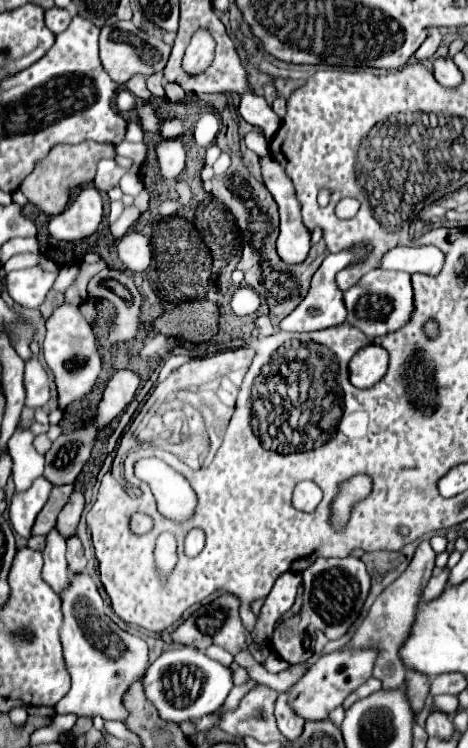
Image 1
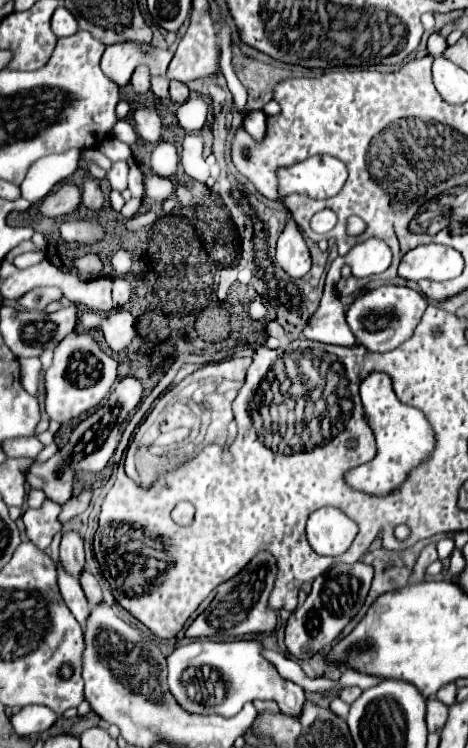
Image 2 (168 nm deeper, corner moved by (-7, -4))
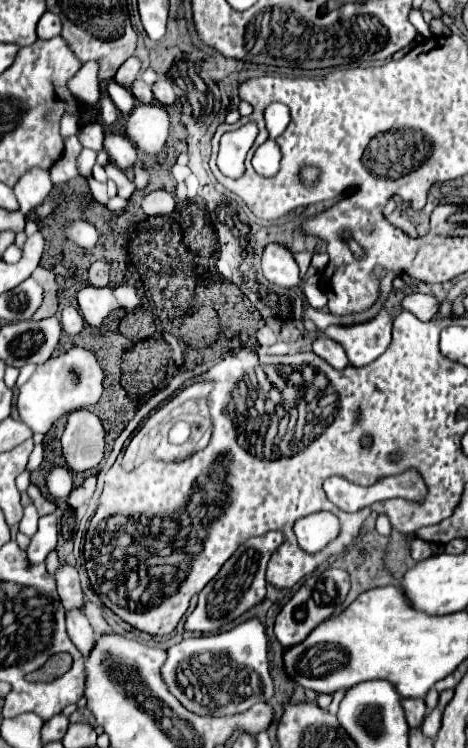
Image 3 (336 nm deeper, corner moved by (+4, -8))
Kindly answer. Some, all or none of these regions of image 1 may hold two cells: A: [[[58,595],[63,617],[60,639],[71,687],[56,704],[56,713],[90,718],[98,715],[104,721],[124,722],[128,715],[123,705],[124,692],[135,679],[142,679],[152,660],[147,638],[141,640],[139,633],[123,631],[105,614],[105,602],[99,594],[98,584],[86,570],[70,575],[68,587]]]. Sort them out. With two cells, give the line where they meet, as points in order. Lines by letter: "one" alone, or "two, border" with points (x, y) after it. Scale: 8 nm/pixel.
A: one

